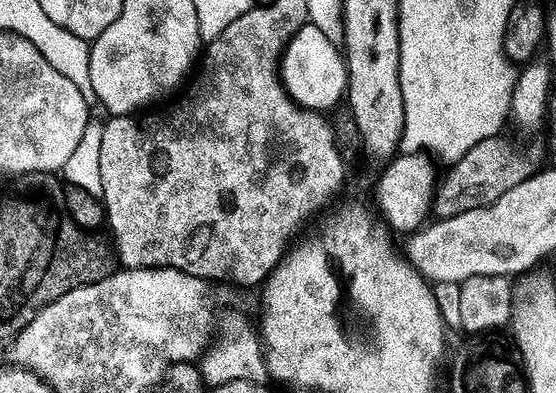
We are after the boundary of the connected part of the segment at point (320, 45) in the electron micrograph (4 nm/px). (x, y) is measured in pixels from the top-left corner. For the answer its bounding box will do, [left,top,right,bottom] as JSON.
[281,22,347,110]

